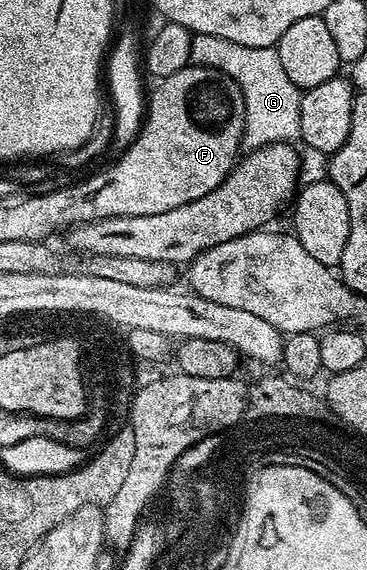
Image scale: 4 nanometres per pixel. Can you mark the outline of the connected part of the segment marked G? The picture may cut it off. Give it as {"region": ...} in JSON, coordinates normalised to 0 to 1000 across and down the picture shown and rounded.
{"region":[[[540,60],[523,70],[520,107],[537,116],[569,116],[602,123],[627,133],[659,154],[665,170],[665,246],[676,263],[700,263],[706,256],[733,256],[749,249],[804,251],[817,242],[817,168],[812,156],[768,121],[768,104],[749,81],[725,84],[670,84],[670,77],[638,77],[638,70],[605,70],[605,63]]]}

